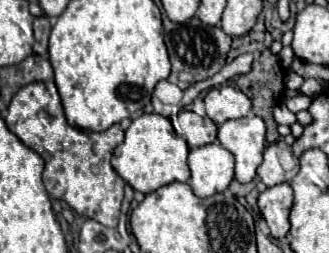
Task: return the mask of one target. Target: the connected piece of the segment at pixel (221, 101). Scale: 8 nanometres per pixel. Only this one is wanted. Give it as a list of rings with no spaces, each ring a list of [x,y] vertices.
[[[235,86],[211,88],[203,100],[205,100],[207,116],[215,124],[243,118],[251,112],[251,100],[241,90],[237,90]]]

